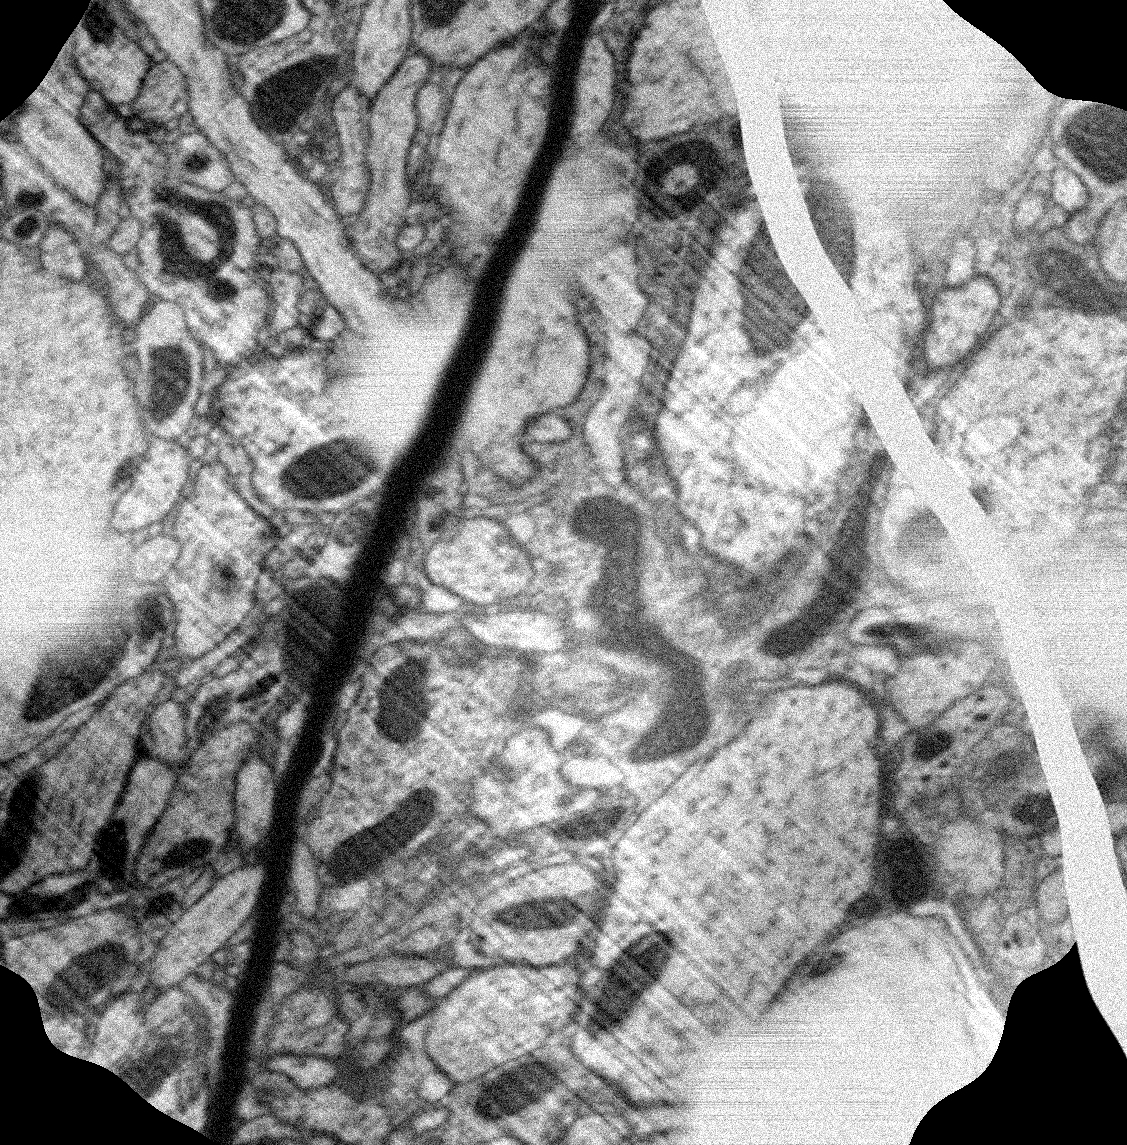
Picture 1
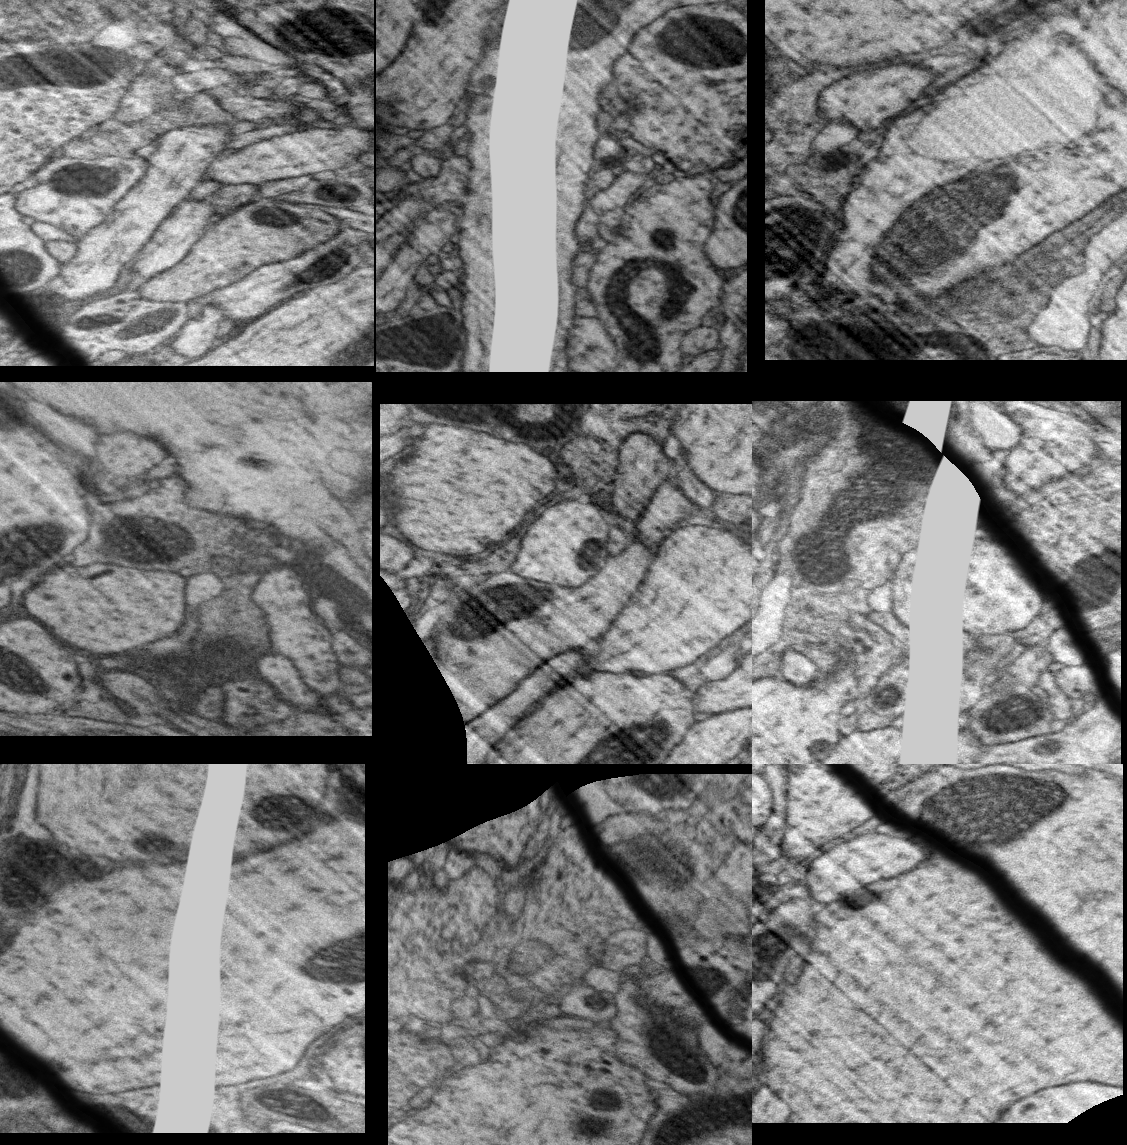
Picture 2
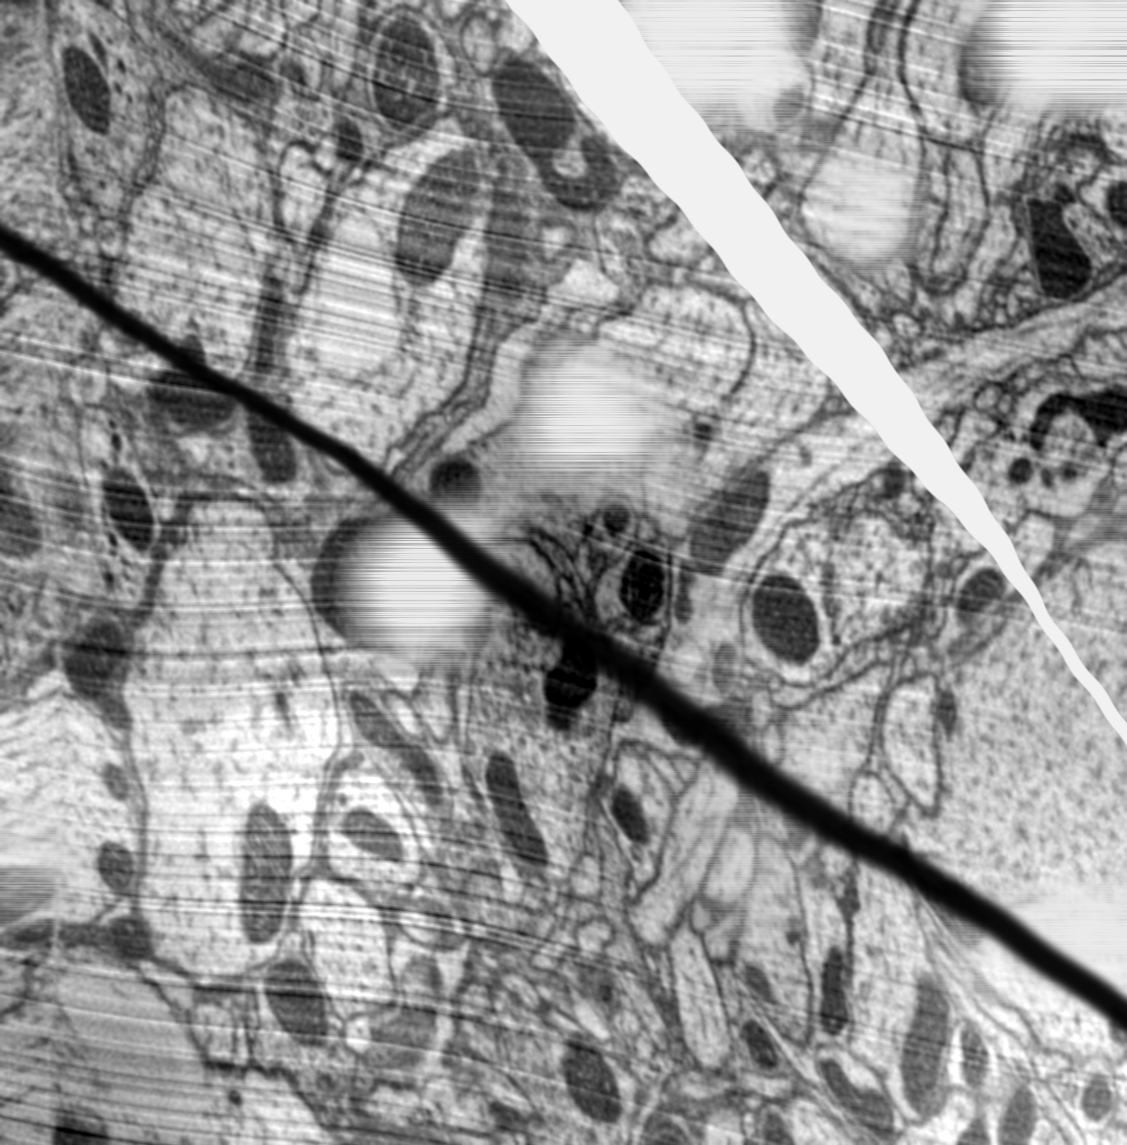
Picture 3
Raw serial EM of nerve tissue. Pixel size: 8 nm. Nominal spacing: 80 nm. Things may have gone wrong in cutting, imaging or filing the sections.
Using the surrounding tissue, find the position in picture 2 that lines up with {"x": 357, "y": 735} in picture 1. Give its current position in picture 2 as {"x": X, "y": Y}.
{"x": 13, "y": 171}

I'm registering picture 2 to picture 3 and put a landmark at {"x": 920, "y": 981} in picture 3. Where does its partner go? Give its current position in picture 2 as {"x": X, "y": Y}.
{"x": 318, "y": 354}

